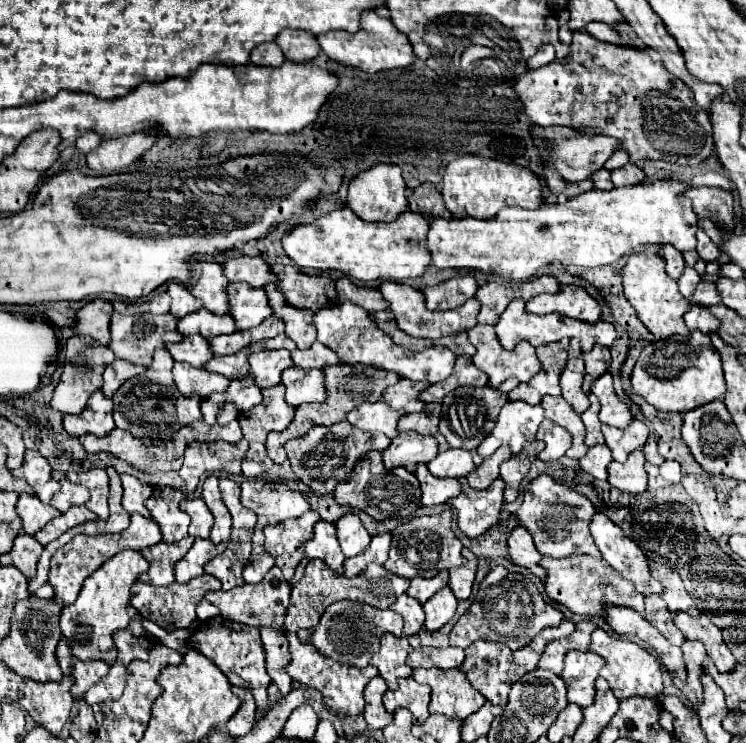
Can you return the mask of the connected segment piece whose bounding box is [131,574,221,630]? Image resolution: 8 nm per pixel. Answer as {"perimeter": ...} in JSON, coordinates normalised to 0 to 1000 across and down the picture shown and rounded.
{"perimeter":[[[269,773],[259,781],[253,781],[251,786],[240,786],[232,783],[227,789],[205,789],[205,786],[189,786],[181,783],[176,791],[176,813],[186,821],[186,826],[192,832],[205,834],[208,840],[213,840],[221,848],[235,848],[235,845],[251,845],[264,829],[261,829],[261,816],[269,810],[269,805],[275,802],[275,797],[280,794],[296,794],[296,783],[283,775],[283,773]]]}

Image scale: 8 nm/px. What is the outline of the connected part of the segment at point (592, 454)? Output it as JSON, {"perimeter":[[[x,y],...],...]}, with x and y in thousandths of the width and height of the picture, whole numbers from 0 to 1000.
{"perimeter":[[[811,598],[792,600],[787,611],[776,619],[776,627],[800,646],[814,646],[814,624],[819,622],[819,608]]]}

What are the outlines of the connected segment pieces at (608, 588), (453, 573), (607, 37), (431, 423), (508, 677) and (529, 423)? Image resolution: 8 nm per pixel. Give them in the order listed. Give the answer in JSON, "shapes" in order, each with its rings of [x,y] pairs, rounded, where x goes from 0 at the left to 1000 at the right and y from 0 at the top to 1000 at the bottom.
{"shapes":[[[[728,748],[725,762],[733,767],[733,781],[731,781],[731,794],[739,808],[760,816],[768,826],[811,826],[808,813],[819,816],[840,816],[849,818],[862,829],[865,816],[862,816],[862,802],[851,794],[849,783],[835,778],[824,764],[811,759],[811,754],[803,751],[733,751]]],[[[626,738],[621,740],[621,748],[626,751],[626,759],[602,767],[602,789],[615,808],[626,808],[631,802],[631,789],[639,770],[639,748]]],[[[790,30],[790,32],[784,35],[784,40],[787,40],[795,51],[800,51],[800,54],[806,54],[806,57],[832,59],[832,46],[824,43],[819,35],[811,35],[811,32],[806,32],[806,30]]],[[[578,541],[578,544],[570,544],[570,552],[562,557],[540,557],[532,571],[532,579],[535,581],[556,579],[567,587],[583,587],[588,581],[586,579],[588,560],[591,560],[591,544]]],[[[755,834],[749,843],[744,845],[733,845],[731,851],[723,851],[723,856],[714,859],[712,867],[706,867],[704,872],[698,875],[682,875],[680,869],[674,867],[661,867],[661,864],[647,864],[647,861],[639,861],[634,864],[626,875],[623,875],[623,888],[621,894],[615,896],[615,902],[626,910],[626,915],[631,918],[631,923],[637,929],[642,929],[658,948],[680,948],[680,934],[685,929],[685,923],[690,918],[696,918],[706,904],[717,902],[720,899],[720,891],[731,875],[731,869],[739,864],[739,861],[749,861],[749,859],[757,859],[757,856],[765,856],[771,851],[771,843],[765,834]]],[[[701,538],[680,541],[664,568],[661,581],[642,598],[639,611],[645,616],[658,614],[669,600],[680,598],[688,611],[696,611],[704,595],[717,592],[723,571],[728,568],[725,546],[712,546]]]]}

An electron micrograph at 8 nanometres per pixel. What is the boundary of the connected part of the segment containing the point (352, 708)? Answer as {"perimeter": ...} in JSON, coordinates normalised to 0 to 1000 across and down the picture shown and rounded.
{"perimeter":[[[385,853],[387,859],[387,878],[390,878],[390,891],[385,894],[385,907],[390,910],[390,915],[409,921],[412,926],[425,929],[433,937],[433,945],[441,956],[446,956],[446,961],[462,966],[462,964],[481,964],[489,956],[489,939],[487,939],[487,929],[492,923],[492,918],[497,913],[505,910],[505,899],[503,896],[492,896],[487,902],[465,896],[465,894],[452,894],[449,888],[441,888],[436,883],[430,883],[428,878],[422,878],[420,872],[414,872],[412,867],[401,867],[395,853]]]}

